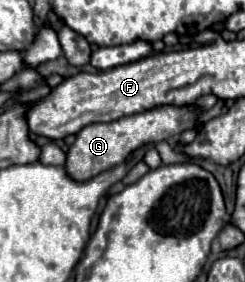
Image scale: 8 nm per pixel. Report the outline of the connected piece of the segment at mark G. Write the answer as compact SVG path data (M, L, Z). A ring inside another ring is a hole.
M160 106L154 110L146 110L140 114L124 116L114 122L102 122L102 124L90 124L82 128L76 134L76 142L70 146L66 154L66 172L72 180L76 182L88 182L94 176L98 176L104 170L114 168L120 164L130 152L140 148L146 142L160 142L166 138L172 138L180 134L186 128L192 128L196 124L196 112L192 106L182 106L182 108L172 108L172 106Z

